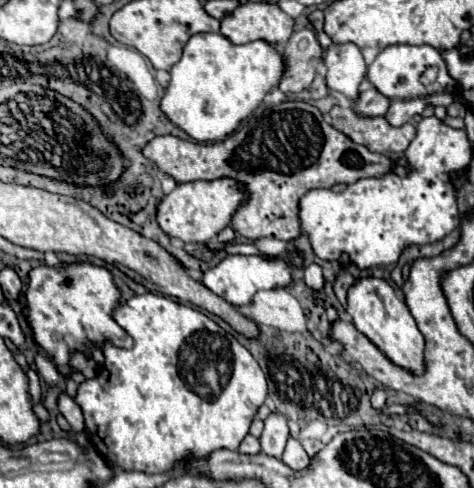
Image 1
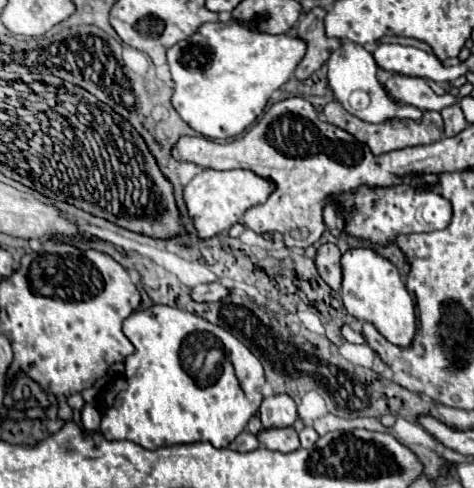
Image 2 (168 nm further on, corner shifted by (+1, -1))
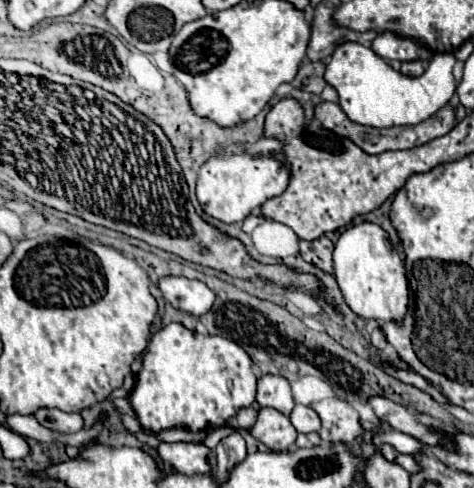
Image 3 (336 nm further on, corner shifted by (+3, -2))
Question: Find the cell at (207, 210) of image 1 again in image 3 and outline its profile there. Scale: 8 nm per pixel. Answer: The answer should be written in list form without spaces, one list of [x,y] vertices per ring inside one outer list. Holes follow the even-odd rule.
[[[231,156],[227,160],[209,158],[197,176],[197,200],[207,216],[213,216],[225,224],[239,224],[251,216],[265,200],[285,192],[289,184],[287,166],[275,156]]]

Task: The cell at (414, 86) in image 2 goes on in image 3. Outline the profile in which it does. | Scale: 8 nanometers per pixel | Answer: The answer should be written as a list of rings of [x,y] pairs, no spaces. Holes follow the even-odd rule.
[[[417,60],[417,62],[403,62],[401,64],[401,72],[407,74],[409,78],[417,78],[423,74],[423,64]]]

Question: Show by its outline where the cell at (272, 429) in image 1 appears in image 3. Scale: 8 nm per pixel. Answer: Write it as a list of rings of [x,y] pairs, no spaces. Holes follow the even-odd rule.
[[[273,374],[259,378],[257,402],[261,408],[275,408],[285,416],[289,416],[293,412],[293,406],[295,406],[289,382],[285,378],[273,376]]]

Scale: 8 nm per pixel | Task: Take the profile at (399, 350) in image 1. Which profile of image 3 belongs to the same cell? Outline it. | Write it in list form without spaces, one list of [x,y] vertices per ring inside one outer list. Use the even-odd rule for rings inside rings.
[[[355,224],[349,226],[335,244],[333,252],[333,268],[335,280],[341,288],[341,294],[347,306],[361,318],[377,318],[377,320],[391,320],[403,322],[407,314],[407,278],[401,266],[401,258],[389,236],[377,224]]]

